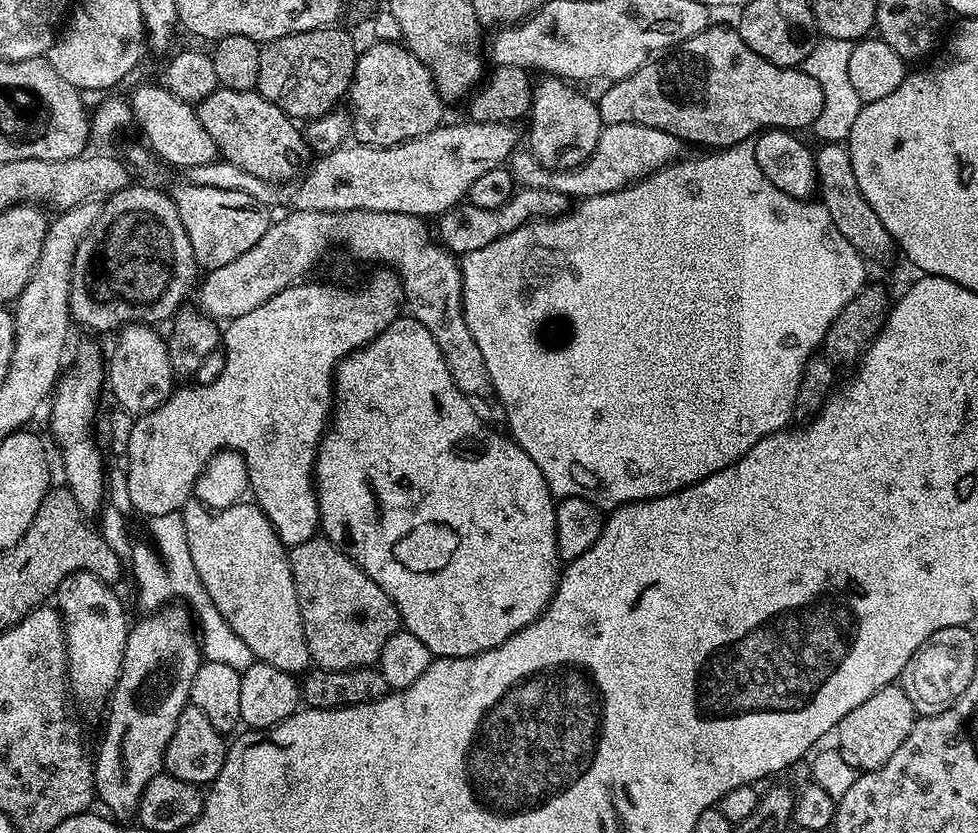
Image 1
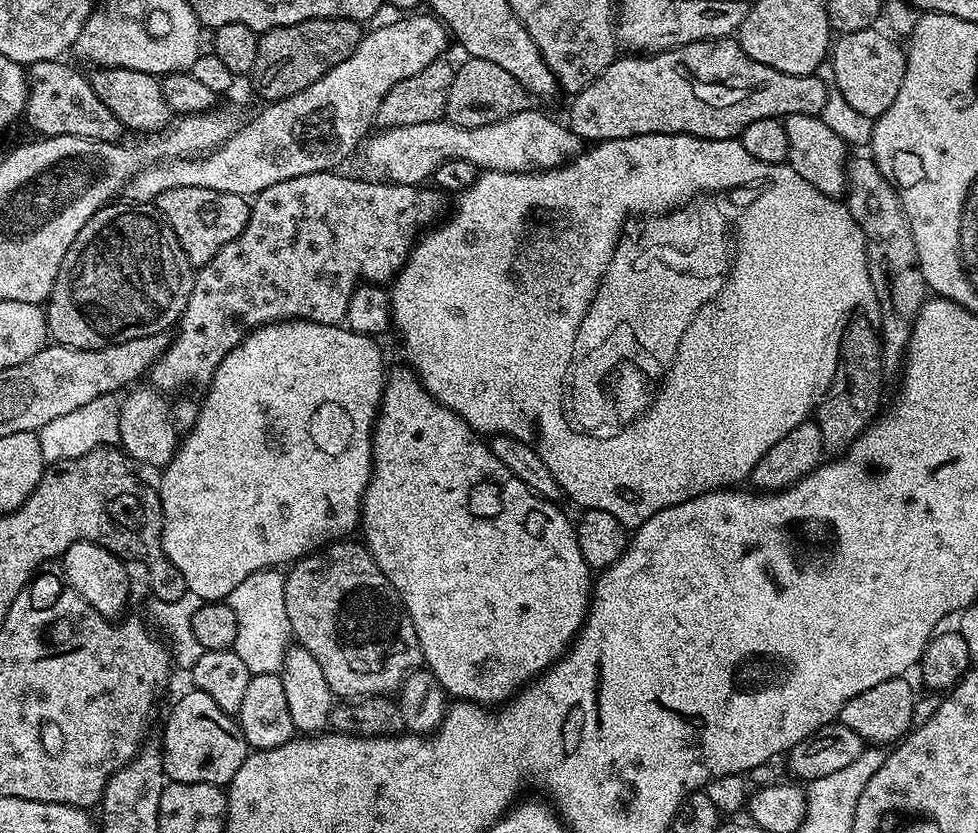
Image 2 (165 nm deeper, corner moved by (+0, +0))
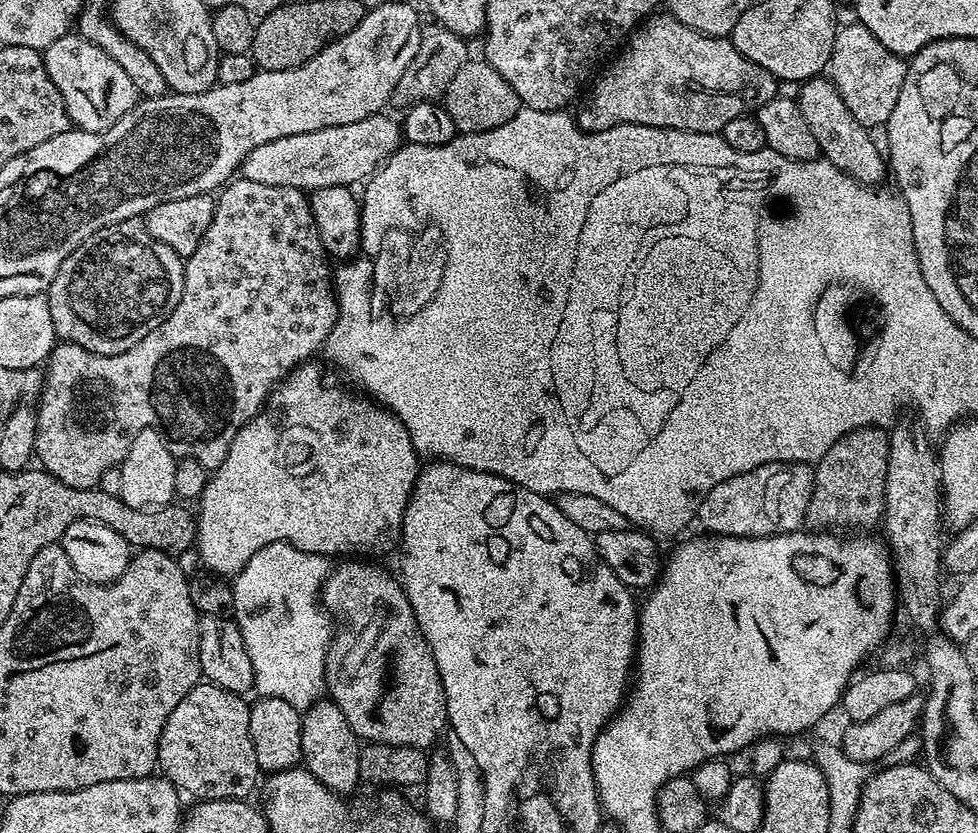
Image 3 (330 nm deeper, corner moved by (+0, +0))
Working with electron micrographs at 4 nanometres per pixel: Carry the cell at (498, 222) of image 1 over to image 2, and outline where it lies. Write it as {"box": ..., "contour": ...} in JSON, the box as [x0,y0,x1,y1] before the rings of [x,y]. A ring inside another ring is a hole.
{"box":[150,170,450,394],"contour":[[[329,170],[315,172],[314,174],[302,174],[298,178],[278,182],[278,186],[266,186],[266,190],[262,190],[254,197],[248,210],[248,221],[242,230],[242,234],[238,234],[238,238],[234,242],[226,242],[226,246],[222,246],[222,250],[218,250],[218,254],[214,254],[210,263],[201,264],[195,269],[190,298],[186,302],[183,314],[180,315],[178,327],[175,329],[175,332],[177,331],[176,336],[174,332],[168,349],[158,358],[158,362],[154,362],[150,371],[151,387],[164,394],[169,394],[168,392],[180,394],[185,391],[183,388],[207,389],[209,382],[212,381],[212,375],[218,370],[218,366],[222,362],[222,358],[226,358],[226,354],[230,354],[230,350],[234,350],[234,346],[241,344],[249,332],[253,332],[264,324],[275,324],[277,320],[309,320],[319,324],[340,324],[345,319],[348,303],[357,285],[361,281],[374,285],[387,285],[393,279],[394,274],[399,273],[405,262],[408,261],[408,255],[412,253],[421,233],[429,226],[435,225],[450,208],[450,204],[444,201],[446,199],[445,193],[432,186],[373,182],[368,178],[355,180],[352,176],[339,176],[338,173],[339,171]]]}

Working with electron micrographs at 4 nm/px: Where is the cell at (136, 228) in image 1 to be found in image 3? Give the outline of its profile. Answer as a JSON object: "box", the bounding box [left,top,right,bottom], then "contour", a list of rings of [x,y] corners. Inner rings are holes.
{"box":[46,219,184,356],"contour":[[[143,219],[123,220],[117,224],[106,226],[94,234],[90,234],[90,238],[83,240],[65,258],[58,270],[58,274],[54,278],[54,282],[48,288],[46,295],[50,306],[50,319],[54,322],[57,341],[66,344],[77,344],[82,346],[82,350],[93,352],[94,354],[102,354],[103,356],[106,354],[122,354],[126,350],[130,350],[130,346],[134,346],[134,342],[142,342],[142,338],[146,338],[146,334],[150,334],[150,330],[154,330],[154,326],[158,326],[172,313],[174,306],[178,306],[178,302],[182,298],[183,285],[184,260],[177,252],[170,250],[170,246],[166,246],[166,242],[158,242],[158,238],[154,238],[154,234],[150,234],[150,230],[144,224]]]}

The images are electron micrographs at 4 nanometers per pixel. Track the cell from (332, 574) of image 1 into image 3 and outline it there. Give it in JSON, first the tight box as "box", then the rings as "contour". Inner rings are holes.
{"box":[320,558,448,749],"contour":[[[348,558],[329,571],[324,584],[320,587],[320,599],[324,606],[324,611],[332,617],[334,621],[334,631],[332,641],[328,643],[328,653],[324,659],[324,682],[327,695],[336,703],[338,710],[346,714],[346,722],[350,730],[361,740],[370,744],[393,744],[394,746],[410,746],[411,748],[431,749],[436,739],[440,736],[440,731],[445,731],[448,711],[446,710],[446,694],[442,690],[442,678],[438,674],[438,666],[434,662],[434,654],[430,646],[424,641],[422,630],[418,626],[418,618],[410,606],[410,602],[404,593],[403,583],[395,575],[392,576],[384,568],[379,568],[379,563],[365,562],[360,558]]]}

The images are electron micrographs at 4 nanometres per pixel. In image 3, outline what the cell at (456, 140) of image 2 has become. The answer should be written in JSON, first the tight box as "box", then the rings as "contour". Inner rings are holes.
{"box":[238,114,401,194],"contour":[[[377,114],[362,118],[362,122],[310,130],[306,134],[266,142],[266,146],[250,150],[238,172],[243,179],[262,182],[262,186],[290,186],[308,194],[326,186],[356,186],[359,180],[364,182],[372,177],[401,143],[401,125],[397,121],[395,124],[388,114]]]}

